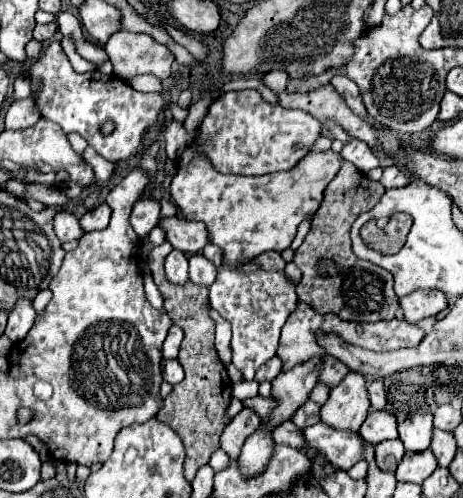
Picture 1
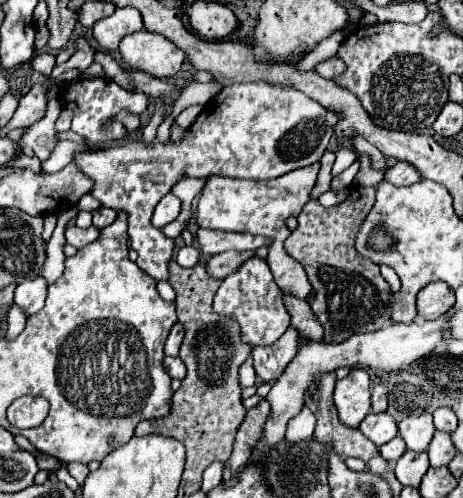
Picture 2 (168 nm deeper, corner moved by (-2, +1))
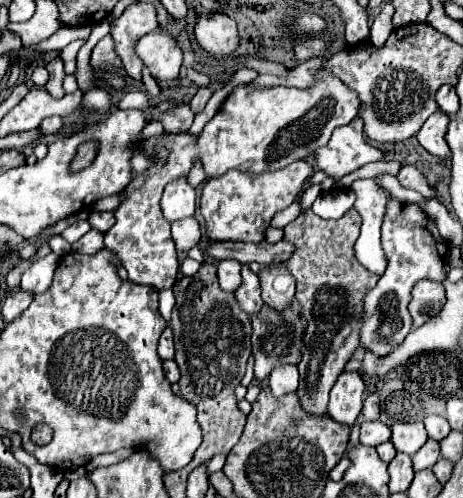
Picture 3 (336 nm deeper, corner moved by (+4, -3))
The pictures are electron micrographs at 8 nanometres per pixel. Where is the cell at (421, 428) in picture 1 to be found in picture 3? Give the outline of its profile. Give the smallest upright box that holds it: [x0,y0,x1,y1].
[391,422,427,456]

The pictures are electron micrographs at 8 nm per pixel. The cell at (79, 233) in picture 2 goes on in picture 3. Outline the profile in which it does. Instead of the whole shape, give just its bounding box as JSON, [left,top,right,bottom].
[73,230,103,254]

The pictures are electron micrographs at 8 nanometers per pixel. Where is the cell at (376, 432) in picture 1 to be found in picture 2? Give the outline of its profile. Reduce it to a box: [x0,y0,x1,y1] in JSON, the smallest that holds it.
[359,412,397,446]

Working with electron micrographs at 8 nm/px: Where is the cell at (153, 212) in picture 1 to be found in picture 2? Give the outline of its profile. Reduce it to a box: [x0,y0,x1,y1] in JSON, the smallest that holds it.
[151,192,181,228]

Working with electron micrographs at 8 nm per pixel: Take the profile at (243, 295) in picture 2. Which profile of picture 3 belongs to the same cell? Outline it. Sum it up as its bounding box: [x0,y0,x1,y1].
[235,264,263,316]

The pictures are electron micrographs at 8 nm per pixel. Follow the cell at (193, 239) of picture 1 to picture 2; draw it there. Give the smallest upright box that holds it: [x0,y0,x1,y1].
[197,228,267,256]

